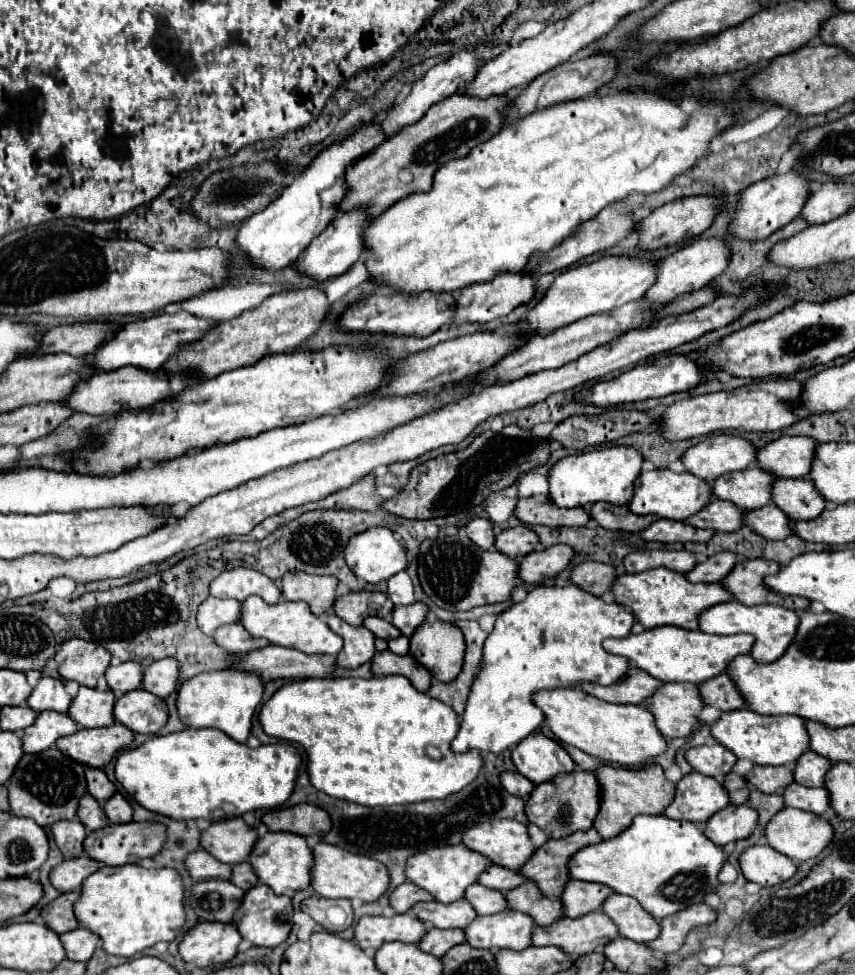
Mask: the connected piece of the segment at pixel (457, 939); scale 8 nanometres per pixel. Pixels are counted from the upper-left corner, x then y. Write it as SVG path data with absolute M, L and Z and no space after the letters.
M430 928L428 934L420 940L418 946L420 946L424 952L442 958L452 946L462 944L462 942L466 942L464 930L458 930L458 928L454 928L454 930L442 930L442 928L438 930L438 928Z

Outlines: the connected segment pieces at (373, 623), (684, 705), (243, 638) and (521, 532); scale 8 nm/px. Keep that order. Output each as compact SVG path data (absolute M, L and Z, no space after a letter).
M368 616L368 618L364 620L364 626L366 626L366 628L370 628L370 630L374 632L374 636L384 638L384 640L392 640L392 638L402 636L402 634L398 632L398 628L394 628L394 624L392 624L392 622L382 620L380 616Z
M664 684L648 698L646 706L654 712L658 730L666 738L690 736L700 724L698 714L706 706L696 684Z
M228 624L224 628L218 628L214 632L214 640L216 644L220 644L224 650L240 654L240 652L252 652L258 648L266 646L266 640L258 640L252 638L250 632L246 632L244 628L240 628L240 624Z
M516 526L516 528L506 528L496 536L496 548L502 554L508 554L510 558L524 558L526 554L534 552L540 548L538 534L528 528L528 526Z

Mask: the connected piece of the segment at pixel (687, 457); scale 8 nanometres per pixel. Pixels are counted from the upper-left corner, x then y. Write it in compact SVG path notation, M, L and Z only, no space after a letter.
M716 432L696 446L688 448L682 456L686 472L692 472L698 478L714 482L724 472L746 470L754 464L756 448L750 440L738 434Z

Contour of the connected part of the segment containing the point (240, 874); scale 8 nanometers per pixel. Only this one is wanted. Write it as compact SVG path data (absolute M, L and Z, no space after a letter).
M242 862L242 864L236 864L232 868L230 882L234 882L236 886L240 886L242 890L248 890L248 888L254 888L258 884L258 876L256 876L254 868L248 862Z

